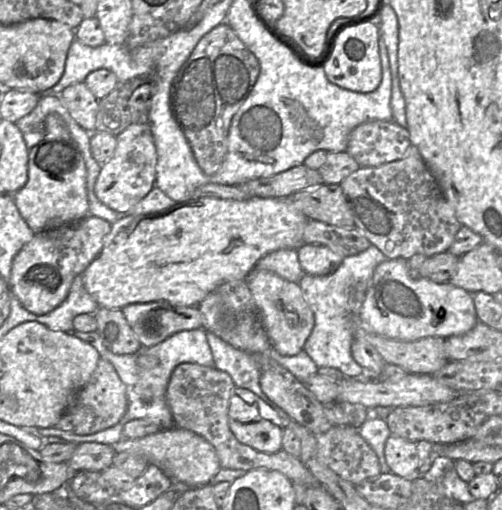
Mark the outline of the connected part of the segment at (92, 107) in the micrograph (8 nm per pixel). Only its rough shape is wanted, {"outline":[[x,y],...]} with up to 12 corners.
{"outline":[[85,83],[59,94],[71,117],[96,132],[98,99]]}

